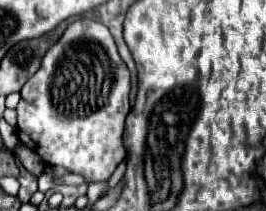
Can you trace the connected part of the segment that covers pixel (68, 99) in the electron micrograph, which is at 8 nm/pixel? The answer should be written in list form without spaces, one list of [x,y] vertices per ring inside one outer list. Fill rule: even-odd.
[[[76,20],[50,46],[38,72],[20,90],[18,138],[50,166],[66,166],[90,182],[108,180],[124,160],[124,120],[130,112],[130,72],[118,56],[110,30],[98,20]],[[56,78],[56,104],[54,104]]]

